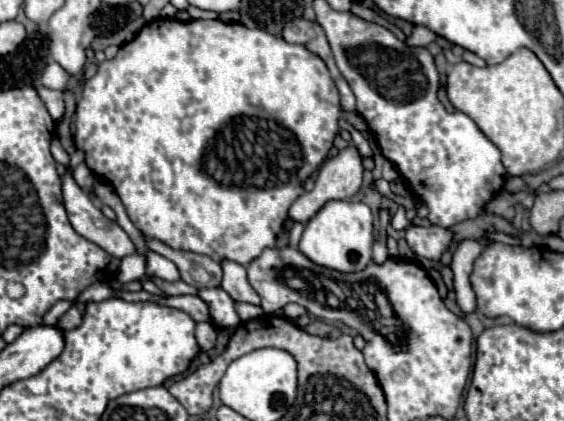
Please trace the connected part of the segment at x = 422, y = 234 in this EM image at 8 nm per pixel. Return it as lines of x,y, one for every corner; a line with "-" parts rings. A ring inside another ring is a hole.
410,227
406,229
406,241
410,249
426,259
440,259
452,241
452,233
444,227

